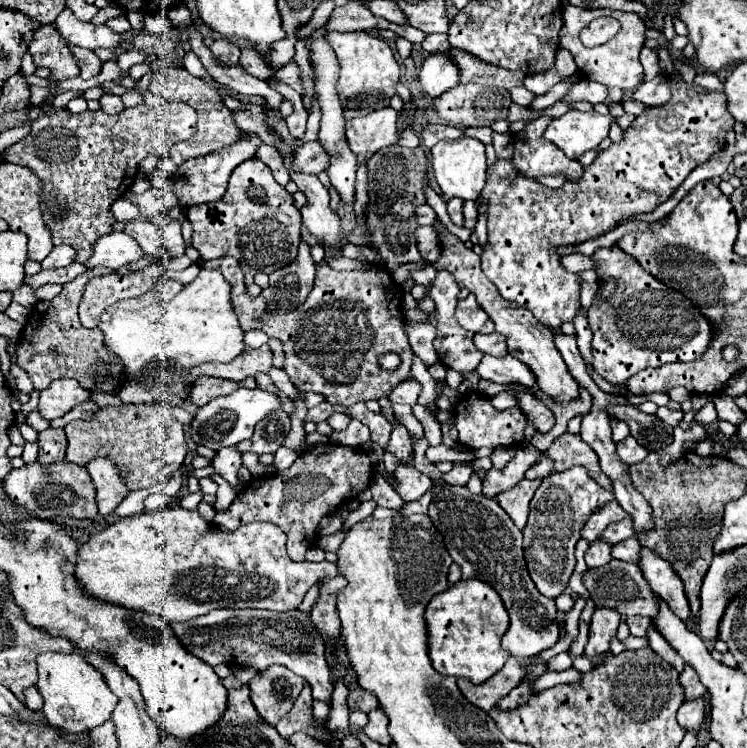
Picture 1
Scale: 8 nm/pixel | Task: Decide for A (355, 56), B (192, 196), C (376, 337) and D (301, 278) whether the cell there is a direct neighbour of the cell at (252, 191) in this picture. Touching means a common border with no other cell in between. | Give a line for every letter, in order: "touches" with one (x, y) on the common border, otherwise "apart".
A: apart
B: touches (226, 186)
C: touches (241, 271)
D: touches (288, 263)

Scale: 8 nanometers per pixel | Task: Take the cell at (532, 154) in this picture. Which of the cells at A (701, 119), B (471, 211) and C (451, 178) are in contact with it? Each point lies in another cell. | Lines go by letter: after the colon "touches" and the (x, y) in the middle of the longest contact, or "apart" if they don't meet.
A: touches (519, 171)
B: apart
C: apart

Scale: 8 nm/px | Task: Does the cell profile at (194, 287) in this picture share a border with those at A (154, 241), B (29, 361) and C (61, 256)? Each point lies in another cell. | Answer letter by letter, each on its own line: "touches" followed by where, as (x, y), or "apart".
A: apart
B: touches (113, 355)
C: apart

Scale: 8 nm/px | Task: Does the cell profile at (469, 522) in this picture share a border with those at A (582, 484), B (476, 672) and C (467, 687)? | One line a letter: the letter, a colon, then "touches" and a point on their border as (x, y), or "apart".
A: touches (529, 572)
B: touches (503, 605)
C: touches (520, 658)

